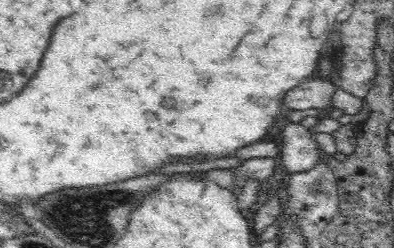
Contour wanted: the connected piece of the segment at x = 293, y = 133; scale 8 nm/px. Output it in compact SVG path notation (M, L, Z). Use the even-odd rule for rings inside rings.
M289 123L283 130L279 156L291 173L307 172L321 159L321 149L314 134L301 123Z

